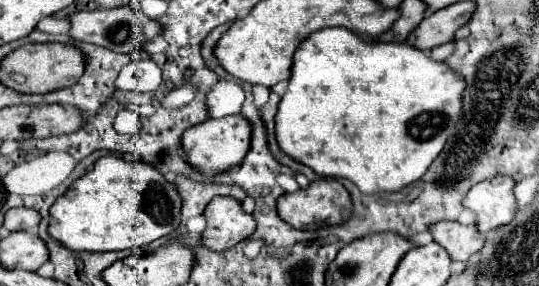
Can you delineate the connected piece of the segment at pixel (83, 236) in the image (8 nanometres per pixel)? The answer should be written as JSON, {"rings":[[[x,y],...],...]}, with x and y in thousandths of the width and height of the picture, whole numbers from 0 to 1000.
{"rings":[[[199,542],[187,549],[169,598],[161,598],[150,626],[143,626],[132,661],[113,682],[98,724],[95,759],[106,773],[91,794],[91,815],[109,836],[121,864],[135,878],[228,878],[273,857],[288,836],[317,822],[336,780],[336,724],[340,696],[328,668],[328,647],[310,633],[306,612],[280,570],[239,570],[228,549]]]}

